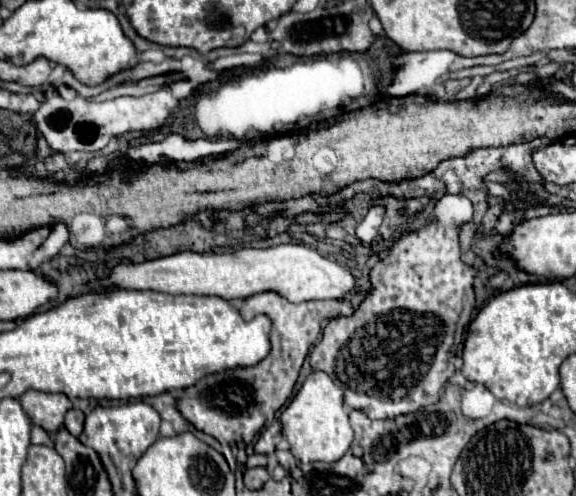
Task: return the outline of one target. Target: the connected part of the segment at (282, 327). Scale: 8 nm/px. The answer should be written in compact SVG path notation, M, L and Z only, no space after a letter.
M262 292L254 298L246 298L238 310L244 320L252 320L258 314L266 314L270 318L270 354L256 366L228 368L206 374L196 384L184 388L182 396L176 400L178 412L196 430L214 436L220 444L248 444L254 440L260 428L274 418L276 410L280 410L280 406L290 398L310 346L322 334L322 322L344 314L344 304L342 300L312 300L292 304L276 292Z

